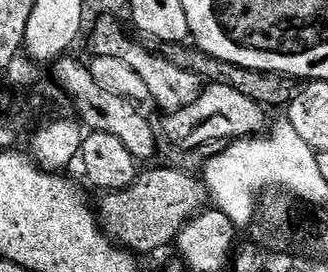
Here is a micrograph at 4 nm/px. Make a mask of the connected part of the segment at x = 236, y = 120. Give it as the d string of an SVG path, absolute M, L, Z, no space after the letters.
M209 84L201 91L199 98L191 102L191 106L183 106L183 110L168 113L165 119L163 136L177 148L201 148L212 140L232 142L243 140L247 136L264 133L266 109L255 103L244 94L239 94L231 86Z

